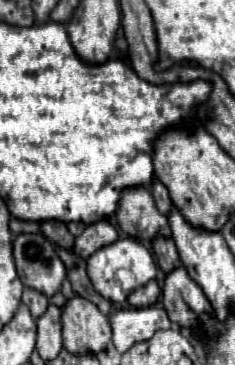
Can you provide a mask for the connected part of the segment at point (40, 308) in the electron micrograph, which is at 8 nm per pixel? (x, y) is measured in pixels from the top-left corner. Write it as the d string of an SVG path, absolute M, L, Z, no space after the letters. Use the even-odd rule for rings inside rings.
M24 288L22 302L30 308L30 312L32 312L34 320L36 320L36 318L40 318L40 316L46 312L48 304L50 304L50 302L48 302L48 298L46 298L42 292L38 292L38 290L30 290L30 288Z

